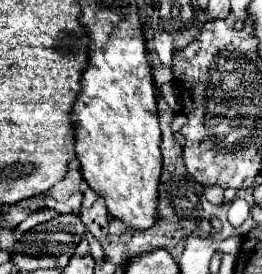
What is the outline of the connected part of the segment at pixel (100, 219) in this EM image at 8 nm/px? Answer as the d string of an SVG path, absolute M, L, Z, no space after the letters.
M87 189L83 195L83 205L81 205L81 221L87 227L87 231L95 239L103 239L107 235L107 225L109 225L109 213L105 209L105 201L101 195L95 191Z

